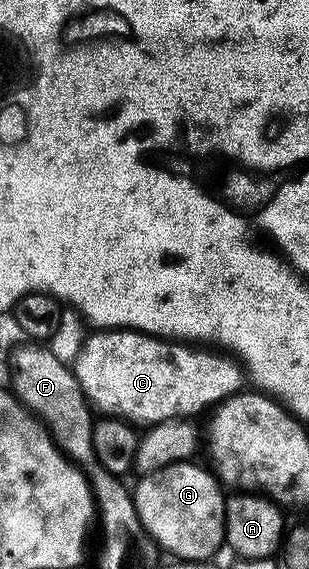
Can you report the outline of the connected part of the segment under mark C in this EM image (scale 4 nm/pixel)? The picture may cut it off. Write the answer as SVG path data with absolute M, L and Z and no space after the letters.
M95 330L92 333L75 356L73 371L88 405L104 417L125 420L135 426L140 426L139 424L150 426L166 420L191 418L187 416L195 416L203 411L206 413L212 406L229 396L234 396L244 387L245 373L230 355L220 354L215 350L190 352L187 349L190 347L186 343L168 343L160 337L149 336L145 332Z

